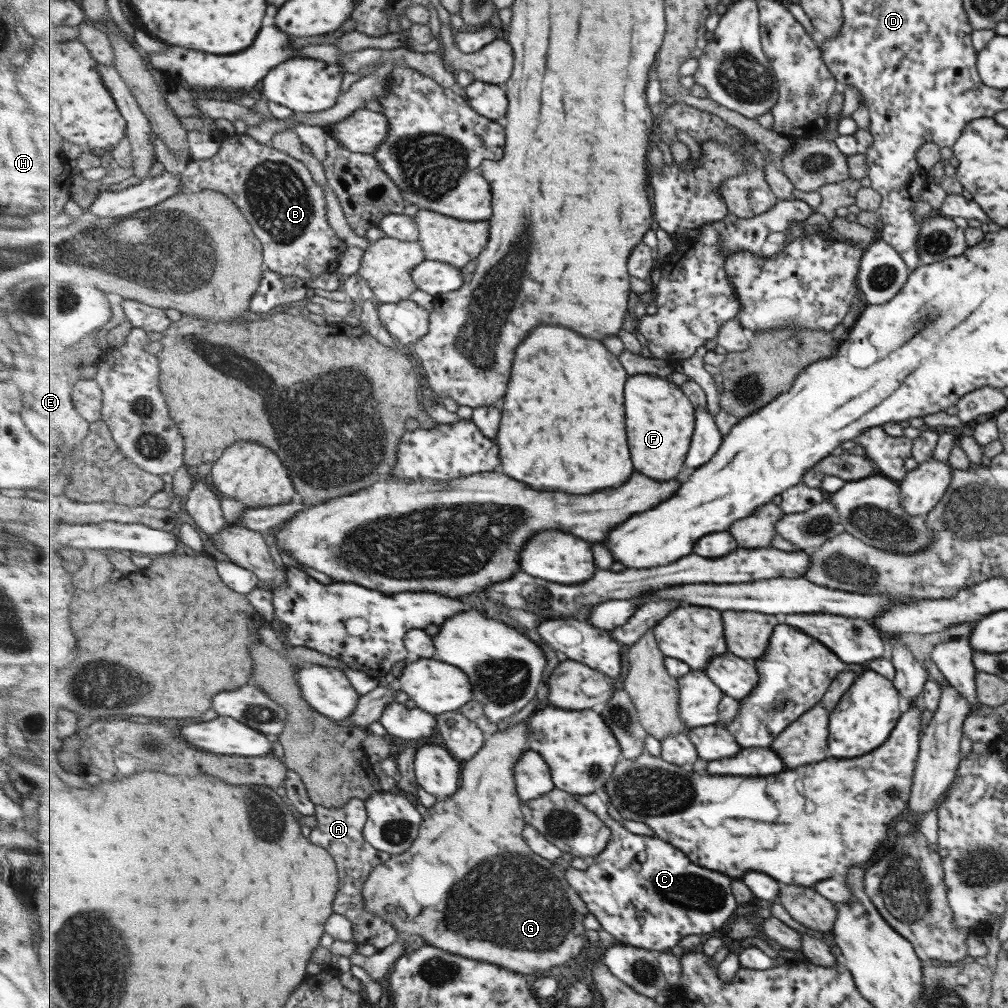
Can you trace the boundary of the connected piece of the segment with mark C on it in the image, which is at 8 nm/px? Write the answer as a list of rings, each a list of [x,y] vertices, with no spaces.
[[[603,793],[574,795],[606,821],[612,835],[607,848],[589,861],[587,869],[567,866],[567,880],[617,942],[663,953],[679,946],[687,936],[723,928],[735,916],[739,904],[731,890],[730,876],[694,864],[670,841],[632,834],[611,810]]]

